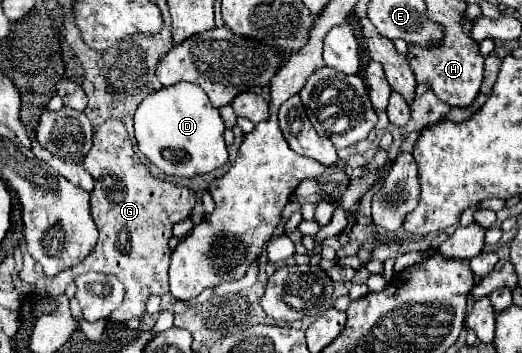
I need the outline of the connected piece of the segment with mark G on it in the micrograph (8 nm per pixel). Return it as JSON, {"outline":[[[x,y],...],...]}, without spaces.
{"outline":[[[110,119],[94,133],[94,145],[88,151],[82,167],[94,177],[94,191],[90,193],[92,217],[98,225],[100,237],[90,255],[80,263],[64,269],[54,277],[42,275],[36,281],[36,293],[56,299],[70,281],[82,273],[104,273],[116,277],[124,285],[122,305],[110,313],[110,321],[124,323],[132,317],[144,315],[144,303],[150,295],[168,293],[168,265],[172,227],[190,217],[194,207],[194,193],[188,187],[162,181],[152,175],[148,165],[136,155],[124,123]]]}

